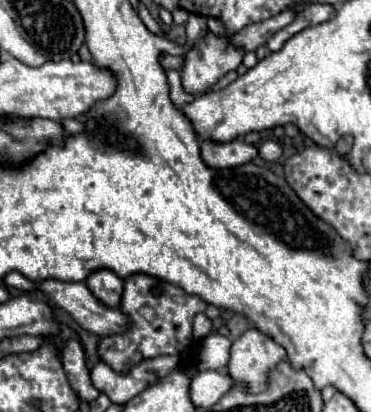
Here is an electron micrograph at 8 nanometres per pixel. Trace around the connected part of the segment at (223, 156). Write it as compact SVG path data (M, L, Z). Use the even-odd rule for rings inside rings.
M202 140L200 150L202 150L204 164L214 170L236 168L258 156L258 148L255 145L246 144L244 140L232 140L226 144L214 144L214 142Z

